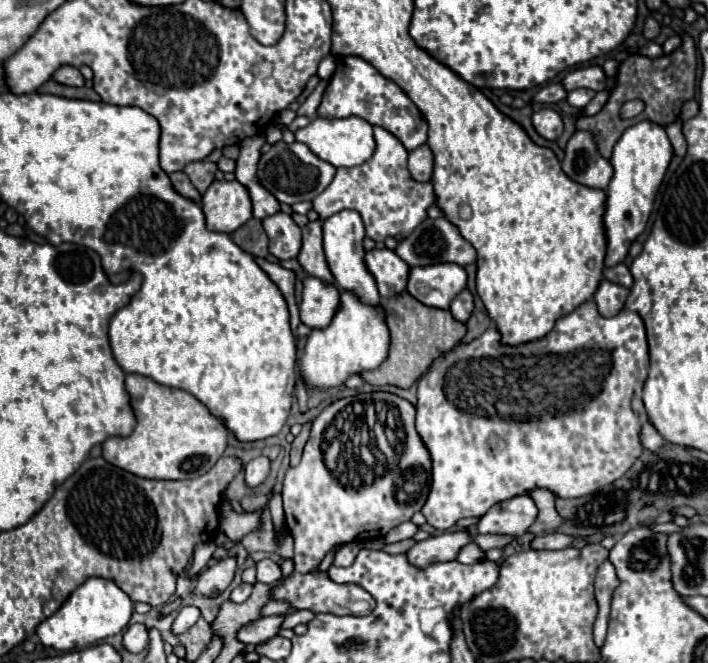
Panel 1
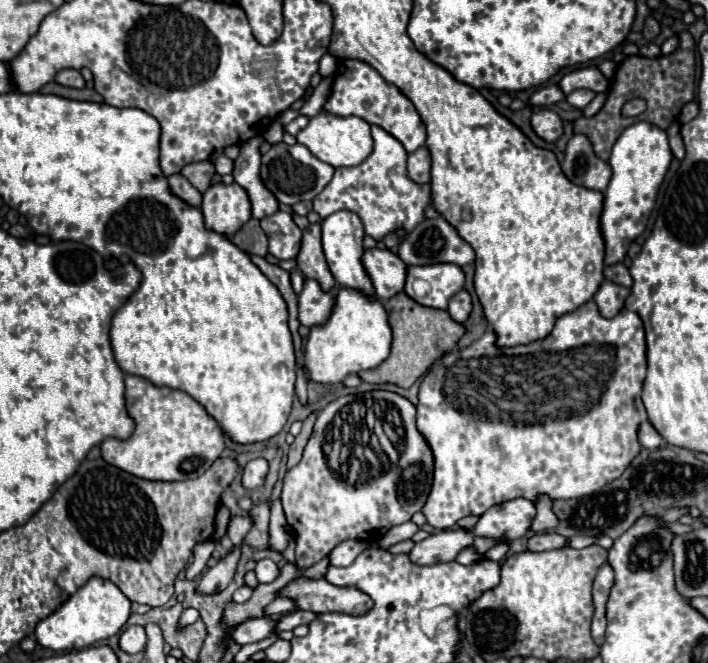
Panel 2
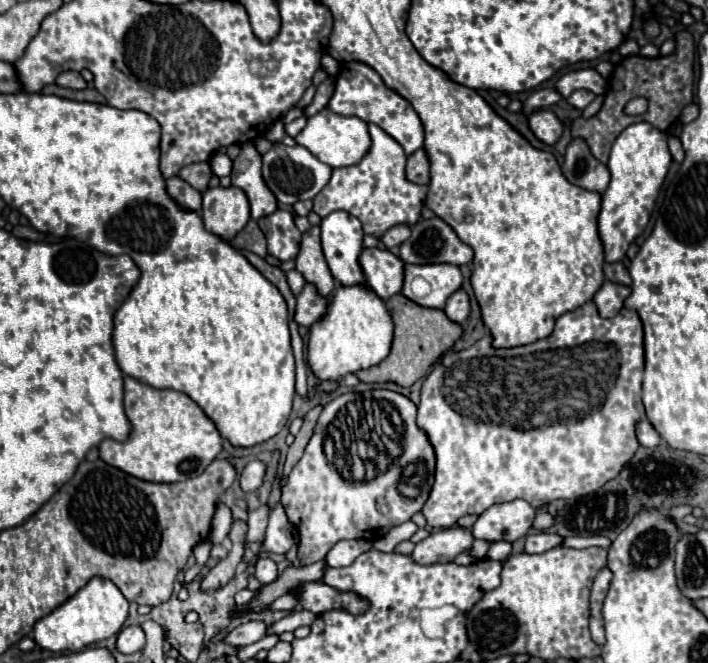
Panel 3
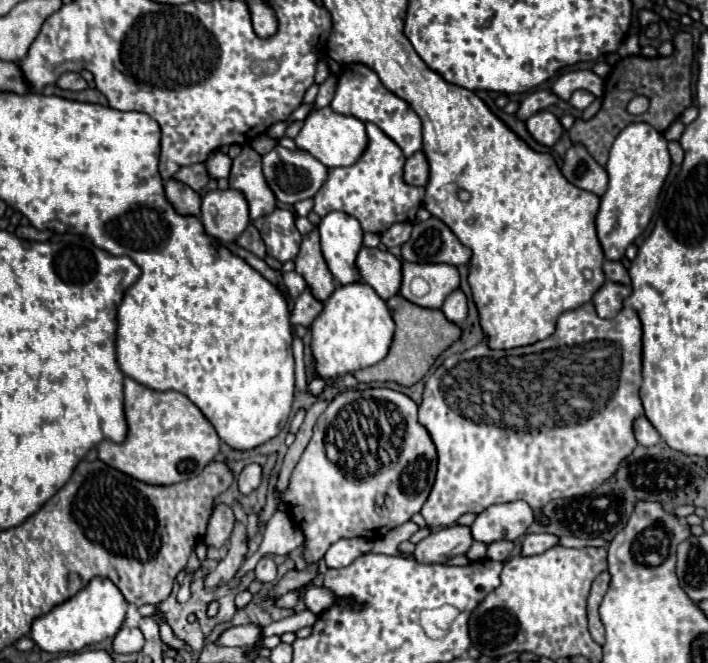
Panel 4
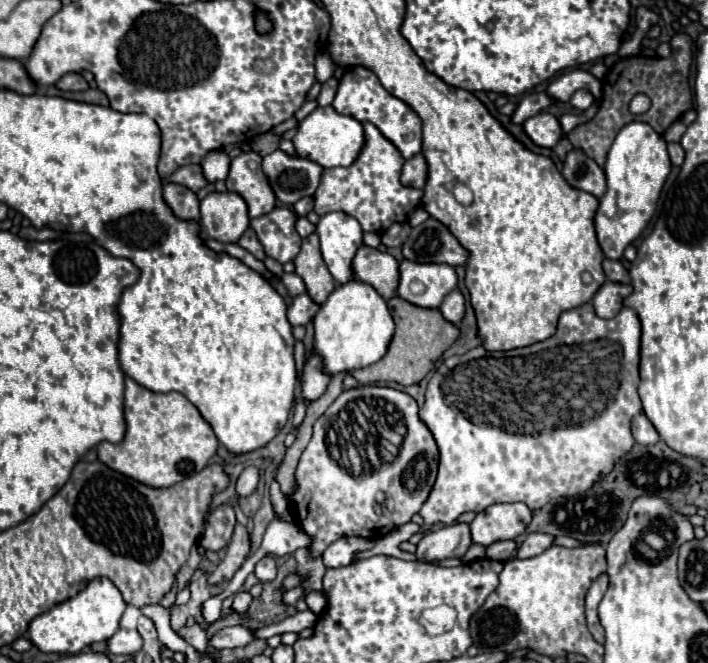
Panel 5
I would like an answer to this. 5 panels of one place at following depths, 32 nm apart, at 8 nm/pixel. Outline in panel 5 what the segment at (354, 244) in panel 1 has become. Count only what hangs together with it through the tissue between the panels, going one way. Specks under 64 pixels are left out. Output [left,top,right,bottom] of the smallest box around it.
[316,212,362,282]

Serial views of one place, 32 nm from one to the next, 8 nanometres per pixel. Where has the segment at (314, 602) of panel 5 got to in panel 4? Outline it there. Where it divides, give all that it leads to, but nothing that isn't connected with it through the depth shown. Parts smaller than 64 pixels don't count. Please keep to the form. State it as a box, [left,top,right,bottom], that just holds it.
[304,586,332,614]

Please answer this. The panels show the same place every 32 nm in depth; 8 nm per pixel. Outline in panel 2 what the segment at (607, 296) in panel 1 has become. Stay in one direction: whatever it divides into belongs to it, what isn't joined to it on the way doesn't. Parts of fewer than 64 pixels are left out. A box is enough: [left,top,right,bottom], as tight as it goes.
[594,280,630,318]

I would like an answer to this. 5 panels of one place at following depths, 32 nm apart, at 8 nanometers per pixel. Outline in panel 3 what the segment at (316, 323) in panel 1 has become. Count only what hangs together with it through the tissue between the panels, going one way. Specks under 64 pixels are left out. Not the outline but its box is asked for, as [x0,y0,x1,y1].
[294,284,326,328]

